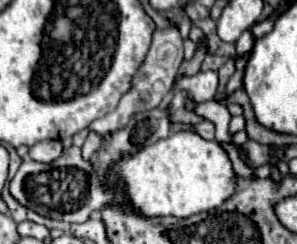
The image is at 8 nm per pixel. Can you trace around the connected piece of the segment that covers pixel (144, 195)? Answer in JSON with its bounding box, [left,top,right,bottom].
[111,130,237,218]

